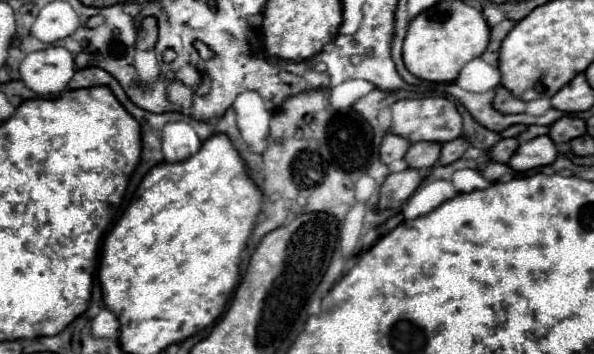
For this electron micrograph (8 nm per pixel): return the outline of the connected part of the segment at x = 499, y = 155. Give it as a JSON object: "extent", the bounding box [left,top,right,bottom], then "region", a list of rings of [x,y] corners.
{"extent":[489,137,519,163],"region":[[[515,137],[511,139],[501,139],[497,145],[493,145],[489,149],[489,157],[491,161],[497,161],[497,163],[507,163],[509,157],[513,155],[513,151],[519,147],[519,141]]]}

